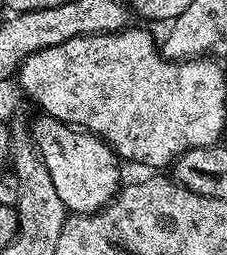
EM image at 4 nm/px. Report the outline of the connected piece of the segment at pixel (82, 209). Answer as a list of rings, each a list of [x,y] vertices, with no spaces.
[[[42,115],[39,118],[32,125],[32,136],[42,155],[42,162],[48,167],[48,175],[52,175],[56,195],[60,195],[67,210],[74,215],[103,209],[124,181],[118,170],[118,154],[94,133],[87,133],[55,117]]]

